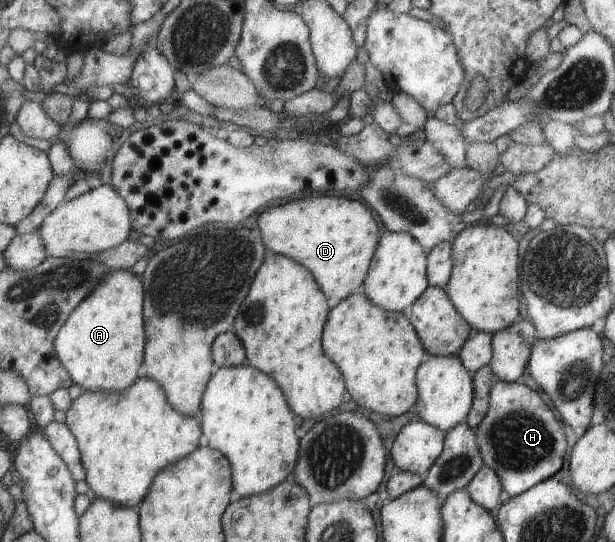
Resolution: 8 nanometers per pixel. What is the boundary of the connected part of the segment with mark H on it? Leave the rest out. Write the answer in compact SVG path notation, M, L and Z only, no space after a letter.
M489 365L472 374L472 385L473 400L464 421L475 431L477 450L484 465L497 474L509 498L561 470L567 448L564 429L537 392L522 382L495 379Z

